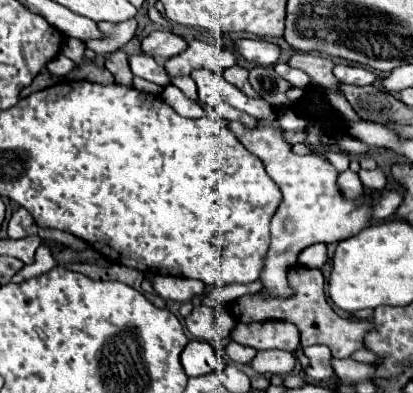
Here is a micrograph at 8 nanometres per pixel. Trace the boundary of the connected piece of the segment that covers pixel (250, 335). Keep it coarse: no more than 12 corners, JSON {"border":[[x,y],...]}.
{"border":[[289,322],[237,324],[231,340],[255,350],[299,348]]}

